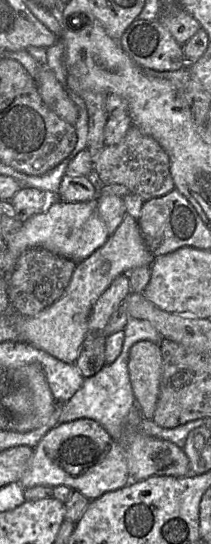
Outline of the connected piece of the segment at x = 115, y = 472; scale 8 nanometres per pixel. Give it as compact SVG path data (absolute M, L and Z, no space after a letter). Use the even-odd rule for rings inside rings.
M90 419L59 423L33 448L29 465L19 480L23 489L35 486L67 486L89 501L119 490L131 482L125 453L106 430Z

